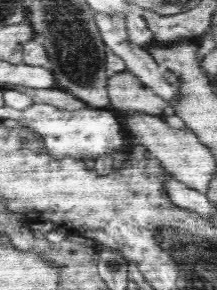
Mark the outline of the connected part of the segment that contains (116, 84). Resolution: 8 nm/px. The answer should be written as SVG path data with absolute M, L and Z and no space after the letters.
M129 71L108 76L107 91L114 109L126 114L163 116L168 103Z

